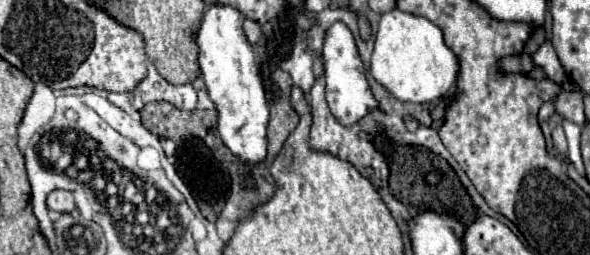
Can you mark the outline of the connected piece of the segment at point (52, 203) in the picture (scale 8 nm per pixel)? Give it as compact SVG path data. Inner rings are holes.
M54 190L48 194L48 208L56 212L72 212L76 208L74 196L68 190Z

